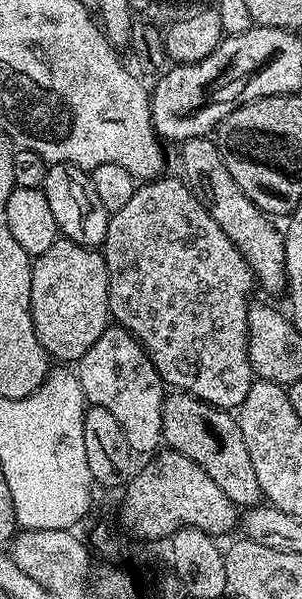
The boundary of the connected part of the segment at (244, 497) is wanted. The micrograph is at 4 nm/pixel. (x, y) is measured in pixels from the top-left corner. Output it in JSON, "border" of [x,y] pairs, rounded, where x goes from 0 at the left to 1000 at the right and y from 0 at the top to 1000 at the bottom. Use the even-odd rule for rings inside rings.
{"border":[[[573,653],[550,661],[533,681],[533,705],[536,738],[570,755],[603,756],[619,766],[672,780],[672,786],[685,786],[685,793],[699,793],[699,800],[725,806],[725,820],[738,820],[738,826],[752,826],[752,833],[765,833],[775,843],[834,846],[868,841],[858,803],[844,796],[788,698],[768,688],[715,683],[712,678],[636,663],[629,656]]]}

